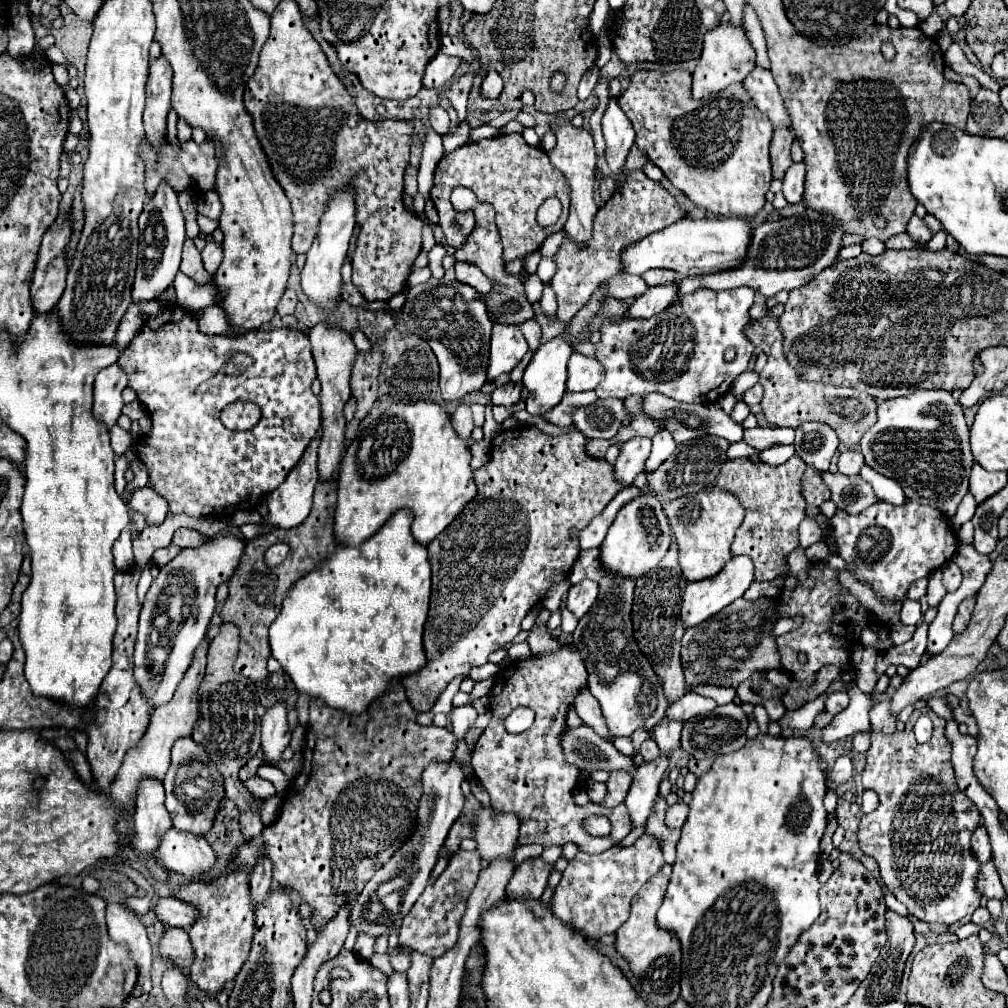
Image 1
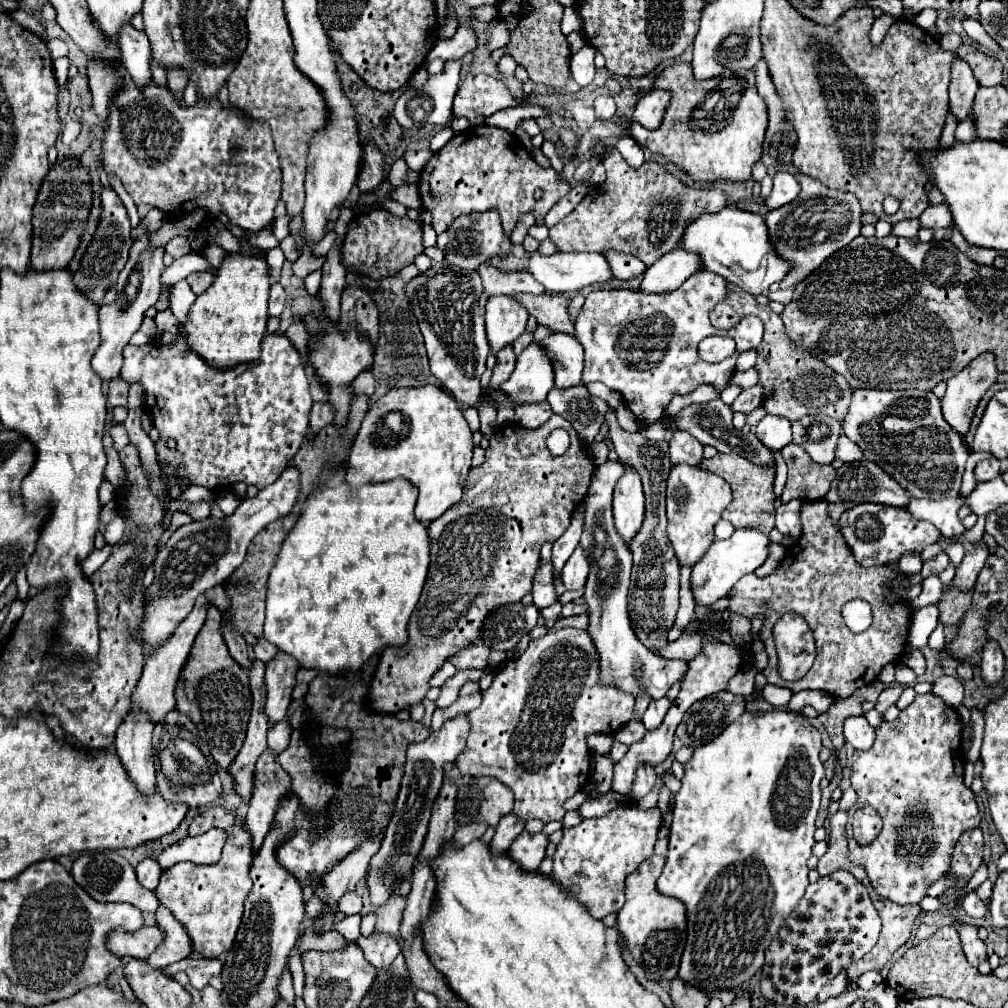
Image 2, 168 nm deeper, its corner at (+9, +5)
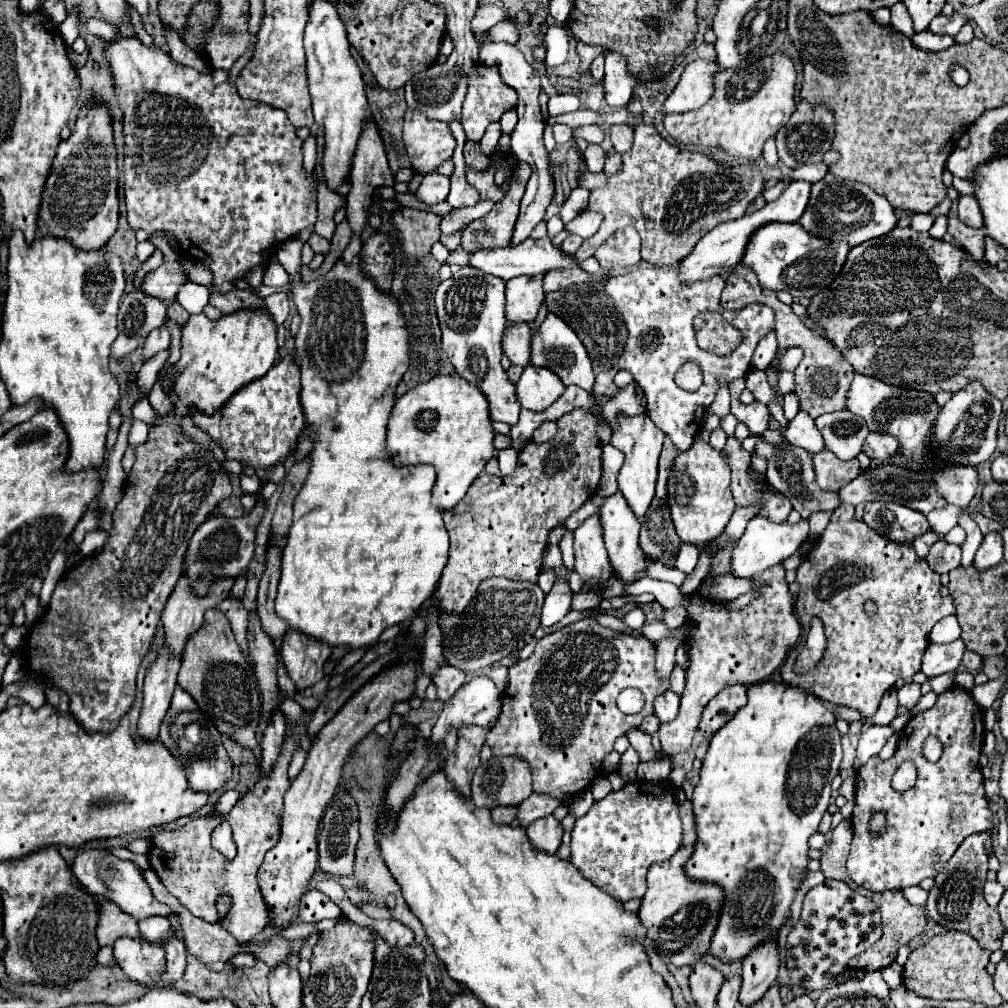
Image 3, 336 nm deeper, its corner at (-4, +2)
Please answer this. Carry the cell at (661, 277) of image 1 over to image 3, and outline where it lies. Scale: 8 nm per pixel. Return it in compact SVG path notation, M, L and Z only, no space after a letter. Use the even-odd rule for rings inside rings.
M625 227L613 233L613 237L609 237L597 251L595 251L595 259L599 261L599 265L607 271L617 271L617 269L625 269L625 267L635 267L641 261L639 255L639 247L641 247L641 239L637 229Z

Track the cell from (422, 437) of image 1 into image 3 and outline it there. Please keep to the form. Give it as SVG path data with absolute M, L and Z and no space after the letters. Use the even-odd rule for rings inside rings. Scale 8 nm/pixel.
M437 375L409 389L397 399L387 429L387 453L395 465L431 463L437 469L433 505L453 509L467 493L473 479L495 455L493 425L483 391L461 375Z

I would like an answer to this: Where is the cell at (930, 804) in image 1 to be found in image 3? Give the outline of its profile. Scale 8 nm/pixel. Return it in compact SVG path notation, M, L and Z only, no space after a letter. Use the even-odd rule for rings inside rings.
M955 685L939 695L933 709L913 715L907 721L891 759L881 761L879 757L871 757L857 771L855 809L851 815L853 843L847 871L859 887L869 891L893 891L919 885L921 879L935 877L943 869L965 837L993 829L993 815L983 789L983 773L979 771L985 735L983 713L971 691ZM929 735L939 737L943 743L943 755L937 763L929 763L921 755L923 741ZM907 759L917 765L917 781L911 789L899 793L891 787L891 777ZM877 811L885 813L885 831L881 835L869 831L871 815Z

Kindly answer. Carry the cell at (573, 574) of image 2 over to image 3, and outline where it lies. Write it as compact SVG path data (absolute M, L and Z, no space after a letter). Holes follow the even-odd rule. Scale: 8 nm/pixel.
M599 513L587 517L575 529L575 571L585 585L601 585L611 577L611 563L603 545Z

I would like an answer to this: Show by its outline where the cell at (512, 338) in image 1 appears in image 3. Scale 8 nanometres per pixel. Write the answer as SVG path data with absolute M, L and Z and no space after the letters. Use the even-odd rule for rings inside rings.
M515 277L507 281L505 315L509 323L535 321L545 297L543 277Z

